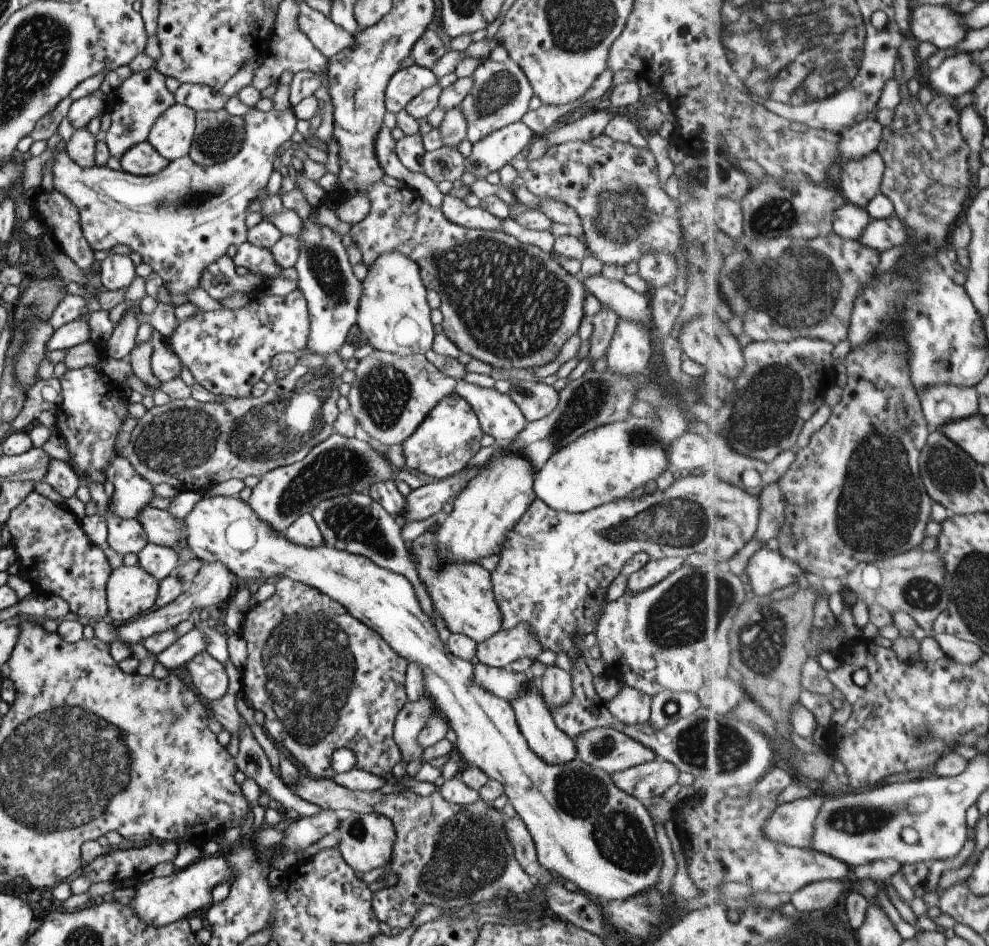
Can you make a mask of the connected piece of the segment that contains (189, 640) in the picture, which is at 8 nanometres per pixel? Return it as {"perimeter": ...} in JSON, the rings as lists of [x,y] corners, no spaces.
{"perimeter":[[[194,625],[188,633],[157,655],[157,661],[167,670],[176,670],[179,666],[190,662],[196,654],[206,652],[207,645],[206,635]]]}

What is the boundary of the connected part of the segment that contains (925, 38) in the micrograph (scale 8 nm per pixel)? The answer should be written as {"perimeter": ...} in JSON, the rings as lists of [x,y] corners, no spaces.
{"perimeter":[[[922,4],[912,10],[910,23],[917,39],[922,43],[931,42],[943,51],[962,44],[972,32],[962,14],[949,5]]]}

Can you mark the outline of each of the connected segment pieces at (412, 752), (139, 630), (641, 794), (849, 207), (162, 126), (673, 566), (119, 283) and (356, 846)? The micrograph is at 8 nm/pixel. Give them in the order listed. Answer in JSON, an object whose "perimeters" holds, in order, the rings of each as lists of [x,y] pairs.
{"perimeters":[[[[424,692],[424,696],[408,700],[398,713],[392,736],[402,754],[400,770],[410,761],[422,758],[425,749],[416,744],[416,738],[424,730],[428,720],[434,716],[434,712],[436,712],[434,704],[430,696]]],[[[220,562],[204,563],[204,566],[200,568],[190,585],[186,587],[178,598],[173,600],[172,604],[160,608],[152,608],[136,620],[127,622],[125,625],[116,625],[118,638],[122,642],[126,640],[128,644],[138,644],[138,642],[143,642],[148,636],[174,629],[180,622],[190,619],[190,614],[197,608],[210,610],[224,607],[230,600],[229,596],[230,592],[232,592],[232,580],[234,580],[234,577],[234,574]]],[[[664,759],[654,760],[611,774],[614,784],[646,804],[656,796],[662,796],[670,786],[682,782],[678,767]]],[[[848,202],[835,214],[835,232],[850,240],[858,240],[873,221],[867,208]]],[[[175,102],[152,125],[147,141],[160,156],[173,161],[189,154],[195,126],[195,110]]],[[[680,557],[649,559],[638,572],[629,576],[626,591],[636,594],[636,592],[642,592],[642,590],[648,590],[650,586],[658,584],[669,574],[678,570],[683,565],[683,560]]],[[[126,254],[108,255],[101,262],[99,275],[108,291],[126,290],[137,276],[130,255]]],[[[377,812],[371,813],[356,813],[342,820],[338,826],[338,850],[342,853],[342,858],[345,858],[346,864],[359,875],[363,875],[370,870],[376,868],[385,868],[390,858],[392,858],[392,846],[396,840],[397,830],[392,824],[390,818],[386,818],[383,814]]]]}

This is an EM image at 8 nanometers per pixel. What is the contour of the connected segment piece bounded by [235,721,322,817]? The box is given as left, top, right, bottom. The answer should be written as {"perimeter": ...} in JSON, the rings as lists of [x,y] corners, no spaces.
{"perimeter":[[[245,721],[240,726],[239,751],[235,759],[237,770],[255,780],[260,790],[268,794],[270,800],[279,802],[282,808],[293,808],[300,817],[314,816],[322,810],[320,806],[296,796],[281,777],[272,771],[264,748],[254,739],[252,730]]]}

